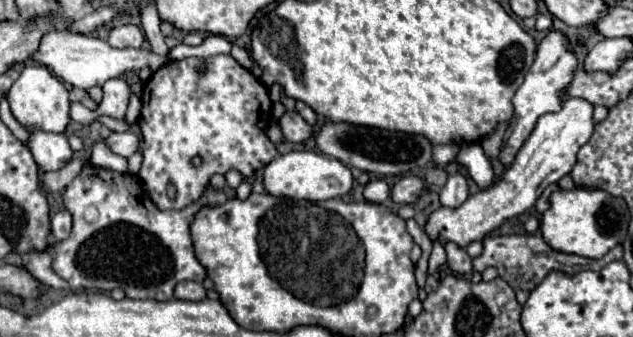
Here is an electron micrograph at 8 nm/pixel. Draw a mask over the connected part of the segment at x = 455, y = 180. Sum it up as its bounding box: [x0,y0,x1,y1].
[439,174,469,208]

